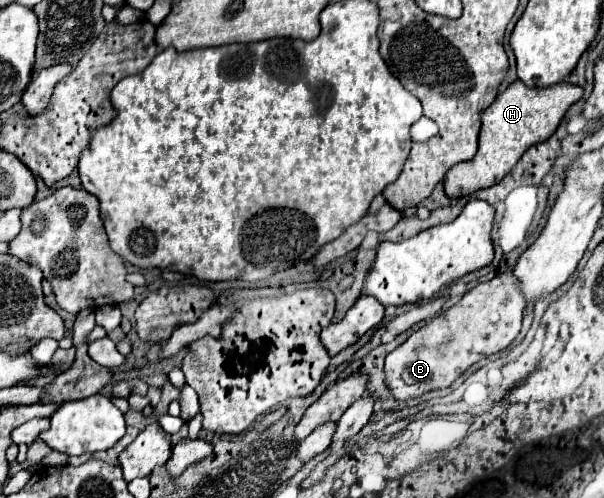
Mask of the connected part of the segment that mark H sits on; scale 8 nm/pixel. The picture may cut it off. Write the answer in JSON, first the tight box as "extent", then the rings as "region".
{"extent":[444,79,582,197],"region":[[[520,79],[514,81],[506,91],[502,91],[494,103],[482,113],[482,129],[480,143],[474,159],[466,163],[458,163],[448,169],[444,177],[444,191],[448,197],[468,197],[478,189],[486,189],[496,185],[524,155],[524,151],[536,143],[546,141],[560,125],[564,113],[572,103],[582,97],[582,87],[572,85],[568,81],[554,83],[550,87],[532,89],[526,87]]]}

